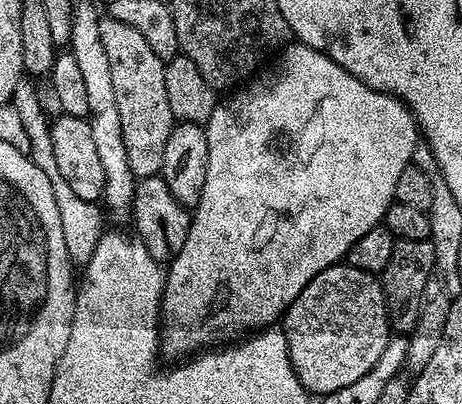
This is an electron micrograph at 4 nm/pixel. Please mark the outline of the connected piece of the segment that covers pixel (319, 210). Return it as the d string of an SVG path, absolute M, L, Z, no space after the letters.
M291 42L281 49L281 56L282 69L267 92L231 91L227 95L231 96L223 104L222 101L215 103L212 118L204 125L208 142L208 170L204 178L204 190L200 194L200 202L192 209L188 238L184 238L180 254L169 261L166 285L162 291L160 352L163 357L186 358L215 342L230 342L243 334L277 325L300 290L304 290L304 286L308 286L308 282L312 282L316 274L339 263L348 254L352 242L364 238L368 230L379 227L385 221L388 206L395 203L396 181L405 168L411 167L414 150L419 147L418 121L398 97L372 90L367 84L360 82L360 78L348 74L348 70L332 62L332 58L328 58L320 50L312 50L312 46L307 44Z

